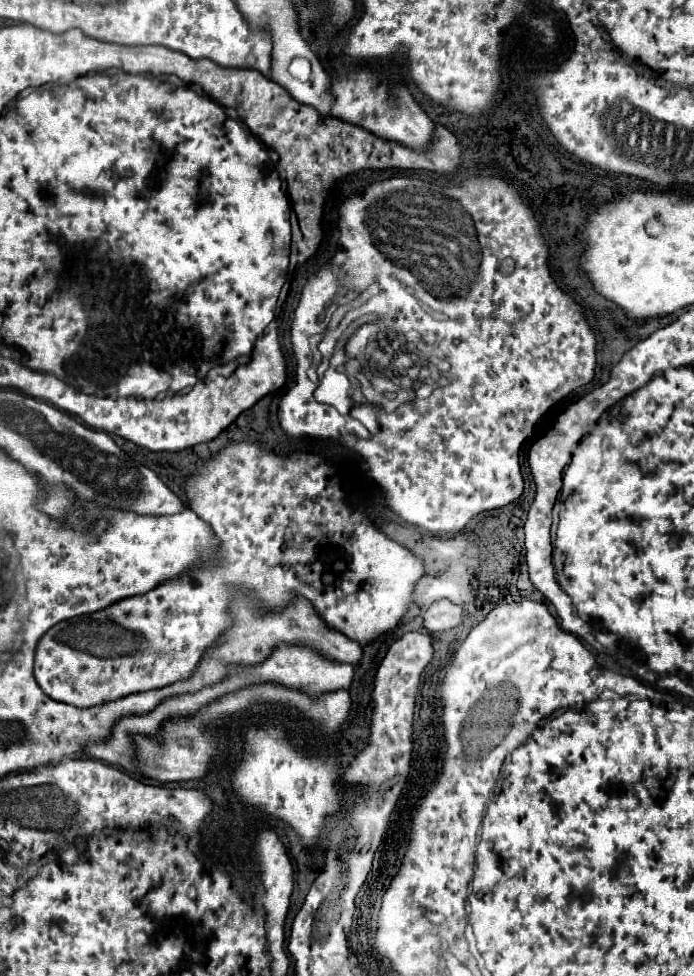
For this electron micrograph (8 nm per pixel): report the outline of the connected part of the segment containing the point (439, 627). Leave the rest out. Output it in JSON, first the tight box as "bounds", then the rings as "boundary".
{"bounds":[424,601,466,633],"boundary":[[[438,601],[432,603],[430,609],[424,613],[424,627],[430,629],[430,633],[436,631],[448,631],[452,627],[458,627],[466,617],[466,609],[460,605],[454,605],[450,601]]]}

